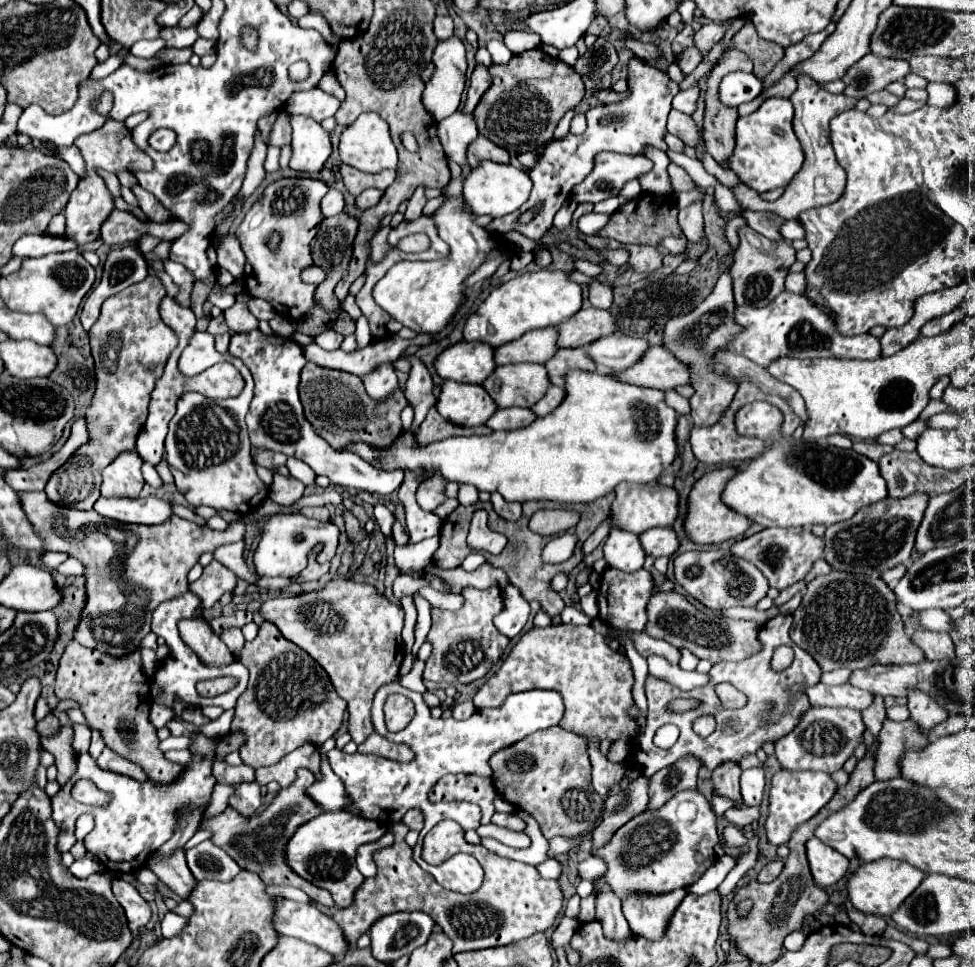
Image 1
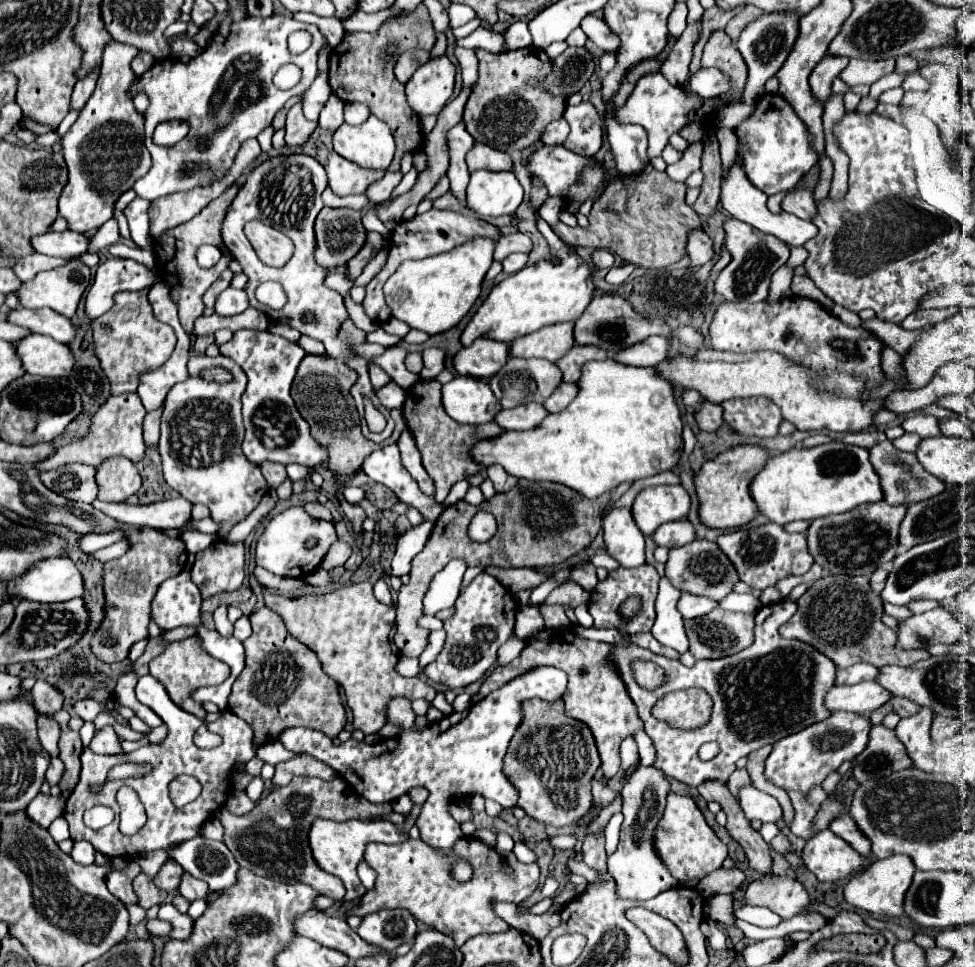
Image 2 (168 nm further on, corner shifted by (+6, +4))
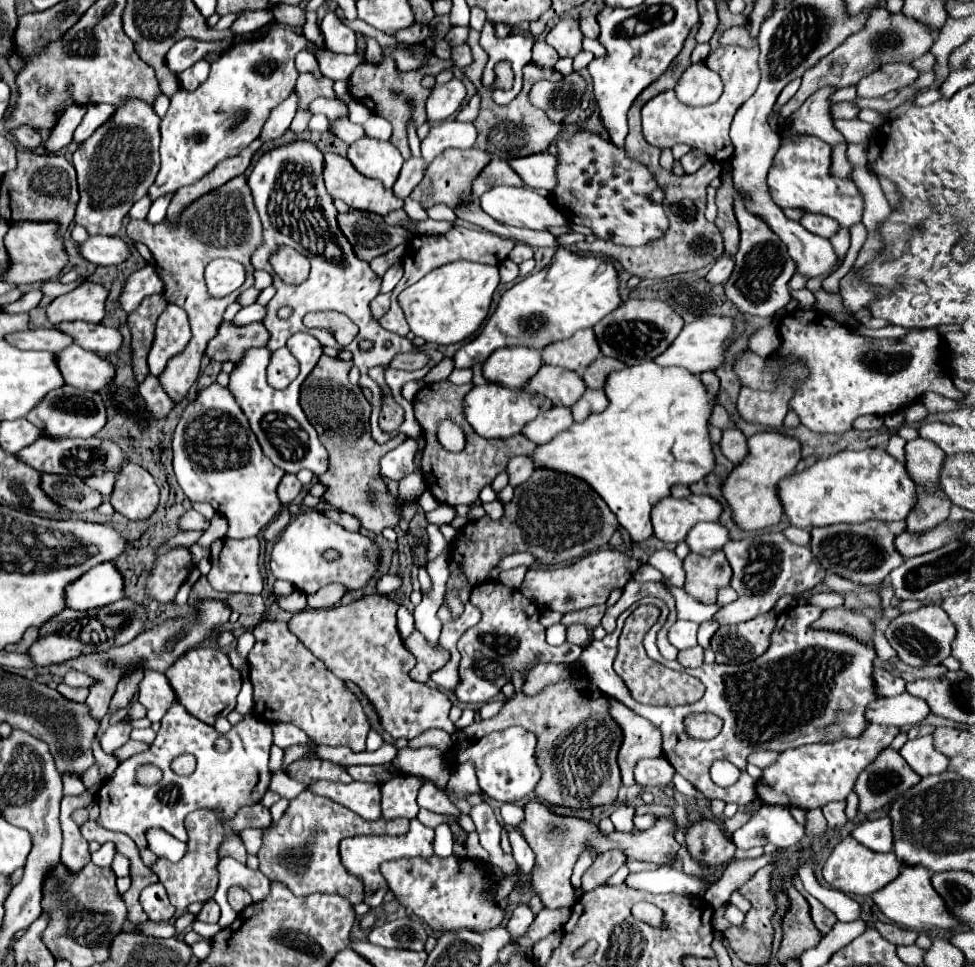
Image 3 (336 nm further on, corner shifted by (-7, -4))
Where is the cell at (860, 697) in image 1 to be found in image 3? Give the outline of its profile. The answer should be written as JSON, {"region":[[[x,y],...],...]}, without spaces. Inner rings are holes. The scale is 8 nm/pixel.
{"region":[[[901,693],[895,697],[883,697],[883,699],[869,703],[867,707],[869,723],[895,725],[895,727],[919,725],[929,713],[931,709],[927,707],[927,703],[909,693]]]}

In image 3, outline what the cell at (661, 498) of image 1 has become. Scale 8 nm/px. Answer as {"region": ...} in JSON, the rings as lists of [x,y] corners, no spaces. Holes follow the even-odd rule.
{"region":[[[689,495],[685,499],[665,497],[651,511],[653,533],[663,543],[679,543],[685,541],[695,523],[715,521],[721,511],[721,503],[709,495]]]}

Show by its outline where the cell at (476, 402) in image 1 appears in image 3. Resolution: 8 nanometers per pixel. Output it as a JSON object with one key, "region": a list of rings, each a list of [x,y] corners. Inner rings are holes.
{"region":[[[487,383],[481,387],[473,387],[467,397],[465,397],[465,415],[469,425],[487,439],[509,439],[511,435],[521,433],[521,429],[535,419],[543,409],[547,409],[549,401],[545,399],[545,407],[543,407],[543,399],[537,399],[537,407],[531,405],[531,393],[527,391],[513,391],[507,387],[499,387],[495,383]]]}

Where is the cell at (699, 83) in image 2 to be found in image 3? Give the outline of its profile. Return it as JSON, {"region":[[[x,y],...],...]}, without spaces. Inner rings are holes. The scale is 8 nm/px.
{"region":[[[703,63],[689,65],[675,85],[675,95],[687,105],[709,105],[723,93],[723,81]]]}

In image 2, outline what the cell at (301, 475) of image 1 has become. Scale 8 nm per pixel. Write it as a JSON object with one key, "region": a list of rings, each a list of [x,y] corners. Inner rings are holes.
{"region":[[[288,463],[288,465],[286,465],[286,471],[288,471],[288,477],[290,477],[292,481],[308,479],[308,477],[312,475],[312,469],[302,467],[302,465],[296,465],[296,463]]]}

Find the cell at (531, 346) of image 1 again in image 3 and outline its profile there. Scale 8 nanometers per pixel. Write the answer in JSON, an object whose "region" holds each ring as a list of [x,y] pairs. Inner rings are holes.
{"region":[[[593,329],[577,331],[571,339],[551,343],[543,349],[543,361],[547,365],[559,365],[577,373],[583,373],[599,355]]]}

